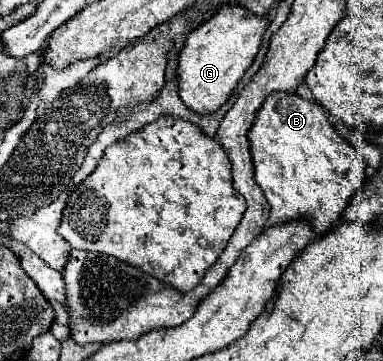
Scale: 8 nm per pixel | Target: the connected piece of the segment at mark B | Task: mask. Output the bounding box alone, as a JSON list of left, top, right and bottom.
[249,93,367,235]

